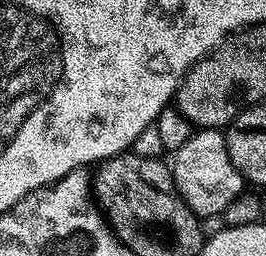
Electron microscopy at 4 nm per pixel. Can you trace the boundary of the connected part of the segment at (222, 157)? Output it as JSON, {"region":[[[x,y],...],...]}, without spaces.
{"region":[[[198,129],[190,134],[188,141],[173,152],[172,170],[174,183],[182,199],[199,217],[221,215],[232,201],[236,201],[247,190],[247,180],[236,169],[228,153],[225,134],[218,129]]]}

